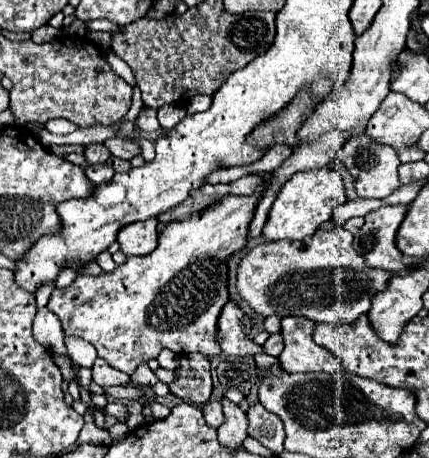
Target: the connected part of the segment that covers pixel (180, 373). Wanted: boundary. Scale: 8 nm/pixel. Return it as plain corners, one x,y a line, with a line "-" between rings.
181,355
181,365
175,369
175,379
169,383
169,389
187,403
207,403
211,395
211,371
207,355

